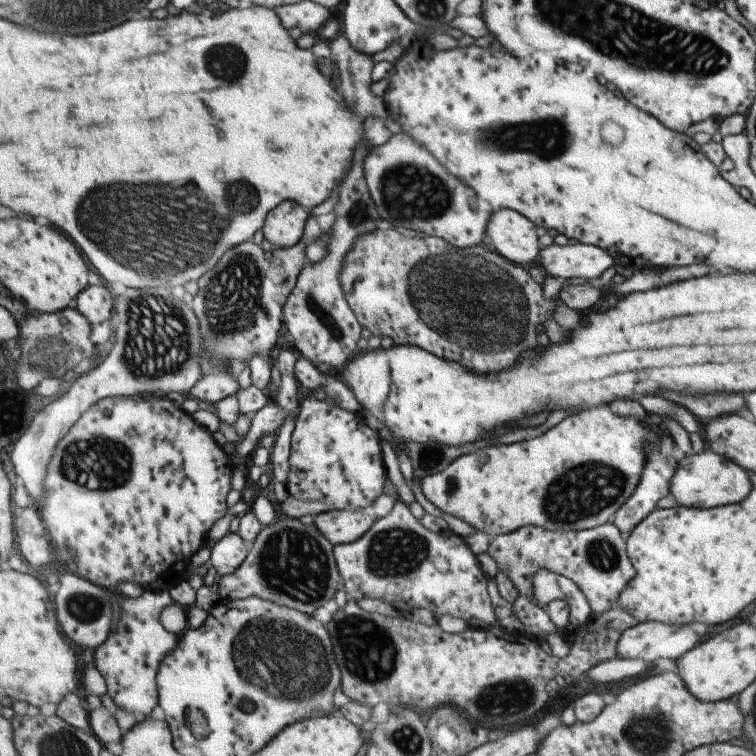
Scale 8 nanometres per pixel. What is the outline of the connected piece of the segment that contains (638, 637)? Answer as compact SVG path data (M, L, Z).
M657 621L638 622L635 626L620 632L618 644L615 646L616 656L622 659L641 660L647 666L659 658L674 661L699 643L699 636L695 634L695 630L697 628L693 625L675 626Z

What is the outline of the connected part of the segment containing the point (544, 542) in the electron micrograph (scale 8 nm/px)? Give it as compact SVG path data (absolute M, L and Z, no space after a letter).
M613 522L582 531L567 532L552 531L541 526L523 526L514 533L490 539L487 553L499 570L507 575L518 594L526 596L536 606L539 604L533 596L533 578L541 568L574 580L587 596L593 614L612 608L619 592L635 576L626 554L624 536Z

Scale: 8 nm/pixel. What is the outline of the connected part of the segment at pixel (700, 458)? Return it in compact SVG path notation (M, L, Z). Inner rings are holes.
M707 447L701 454L679 455L677 468L669 478L669 494L677 507L699 506L700 509L708 509L733 504L745 500L752 490L747 471Z

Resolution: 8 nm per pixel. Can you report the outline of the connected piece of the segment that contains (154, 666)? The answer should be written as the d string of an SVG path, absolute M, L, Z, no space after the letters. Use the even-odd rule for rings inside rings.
M169 590L147 591L136 598L120 596L120 618L115 633L110 634L106 644L94 651L95 662L101 674L105 677L108 696L116 706L133 714L140 721L145 719L159 702L157 694L157 677L163 658L177 648L179 634L169 632L161 620L165 608L175 603Z

